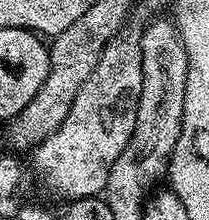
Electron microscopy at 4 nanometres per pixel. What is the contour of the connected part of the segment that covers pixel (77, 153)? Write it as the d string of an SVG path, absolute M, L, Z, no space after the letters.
M134 17L110 38L100 53L100 61L96 61L96 69L80 85L68 117L60 121L60 129L33 148L34 167L42 174L47 189L65 201L101 196L108 185L112 165L130 144L144 79L140 53L143 28L143 21Z

